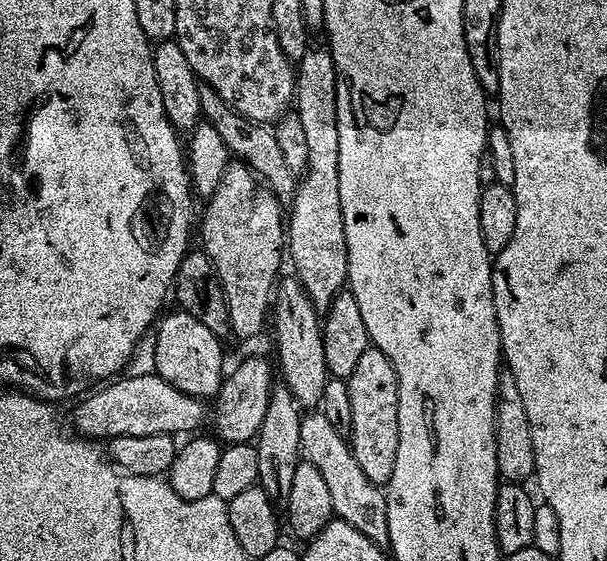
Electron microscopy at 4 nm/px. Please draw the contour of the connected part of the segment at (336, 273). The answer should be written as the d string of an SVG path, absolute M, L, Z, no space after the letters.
M310 46L307 54L295 64L295 83L293 86L295 111L303 126L307 142L307 166L296 181L291 203L287 208L287 260L293 263L292 275L299 283L313 307L318 310L328 308L338 292L346 287L347 242L343 230L343 210L339 206L339 122L337 121L337 71L333 56L328 47Z

